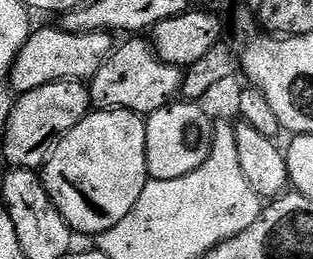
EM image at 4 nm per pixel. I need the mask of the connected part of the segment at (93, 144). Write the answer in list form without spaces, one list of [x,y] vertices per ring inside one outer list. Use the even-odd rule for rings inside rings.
[[[108,108],[91,111],[56,146],[40,175],[56,210],[68,222],[71,232],[96,238],[100,233],[112,230],[136,206],[136,198],[144,190],[146,174],[146,122],[137,112]]]

